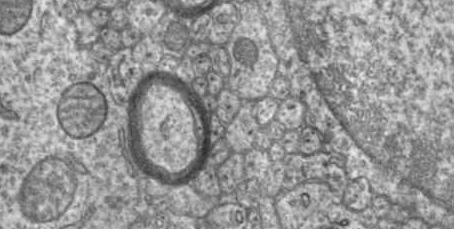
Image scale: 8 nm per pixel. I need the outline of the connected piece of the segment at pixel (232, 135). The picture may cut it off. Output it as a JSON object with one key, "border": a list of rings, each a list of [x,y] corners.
{"border":[[[243,101],[233,120],[225,126],[224,138],[232,152],[246,153],[255,147],[255,137],[260,127],[255,101]]]}

